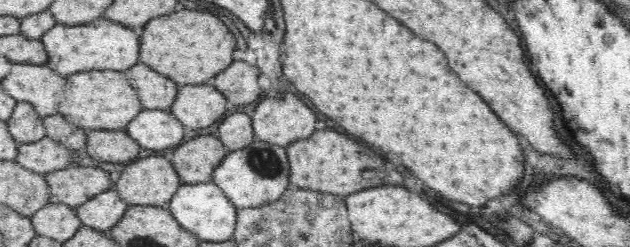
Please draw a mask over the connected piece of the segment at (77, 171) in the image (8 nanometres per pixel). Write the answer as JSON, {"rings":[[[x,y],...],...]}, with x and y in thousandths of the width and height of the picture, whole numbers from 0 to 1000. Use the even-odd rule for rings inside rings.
{"rings":[[[113,664],[108,680],[75,696],[68,717],[79,753],[79,822],[124,838],[157,777],[178,765],[171,709],[156,672]]]}

